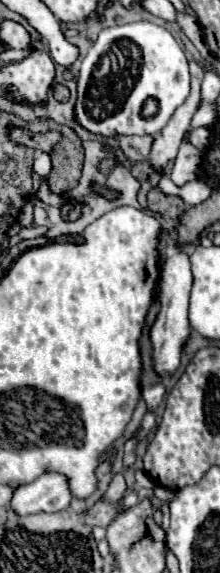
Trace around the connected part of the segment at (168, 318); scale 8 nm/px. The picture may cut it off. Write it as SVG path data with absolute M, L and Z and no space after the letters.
M179 250L173 256L169 256L163 262L163 270L161 270L161 296L159 296L159 304L161 310L155 318L155 324L151 328L151 344L153 344L153 366L155 372L163 378L171 376L179 362L181 362L181 348L183 342L189 338L189 318L187 318L187 306L189 306L189 292L191 292L191 284L193 284L193 276L191 276L191 264L189 264L189 256Z

